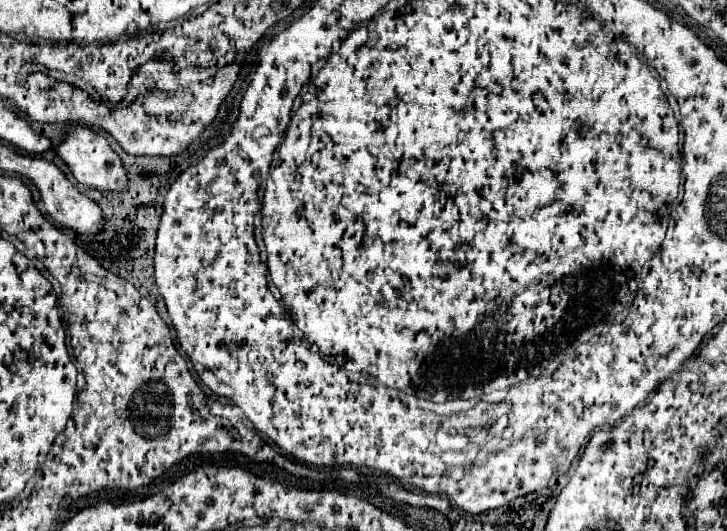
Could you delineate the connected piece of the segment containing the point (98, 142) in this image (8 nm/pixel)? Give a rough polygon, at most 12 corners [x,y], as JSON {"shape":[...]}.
{"shape":[[75,125],[55,147],[77,183],[121,191],[127,173],[105,137]]}

